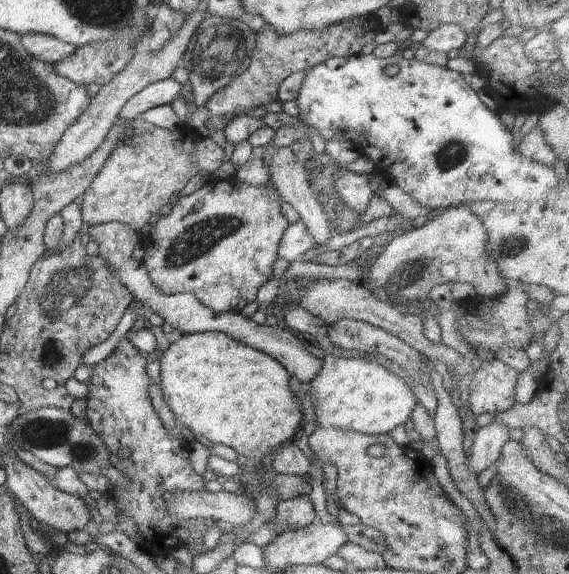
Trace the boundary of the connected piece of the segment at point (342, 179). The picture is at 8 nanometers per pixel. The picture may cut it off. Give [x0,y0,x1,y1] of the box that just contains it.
[332,166,376,214]

